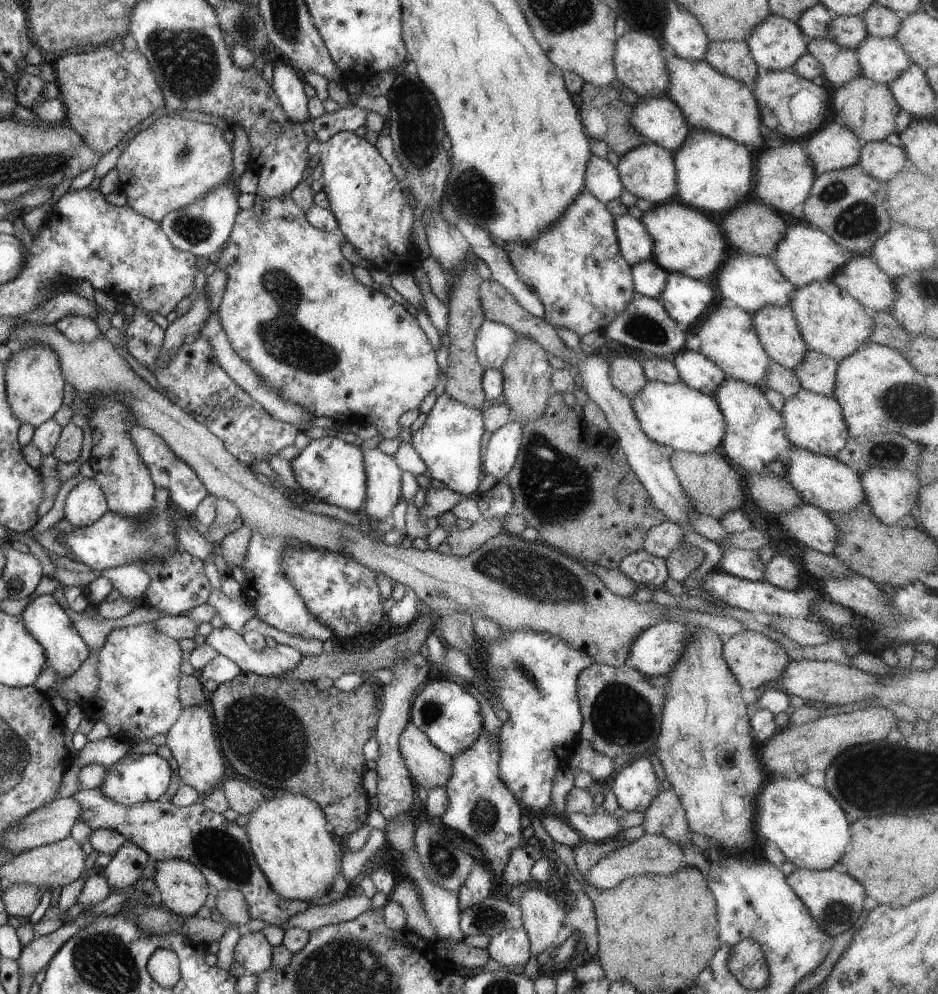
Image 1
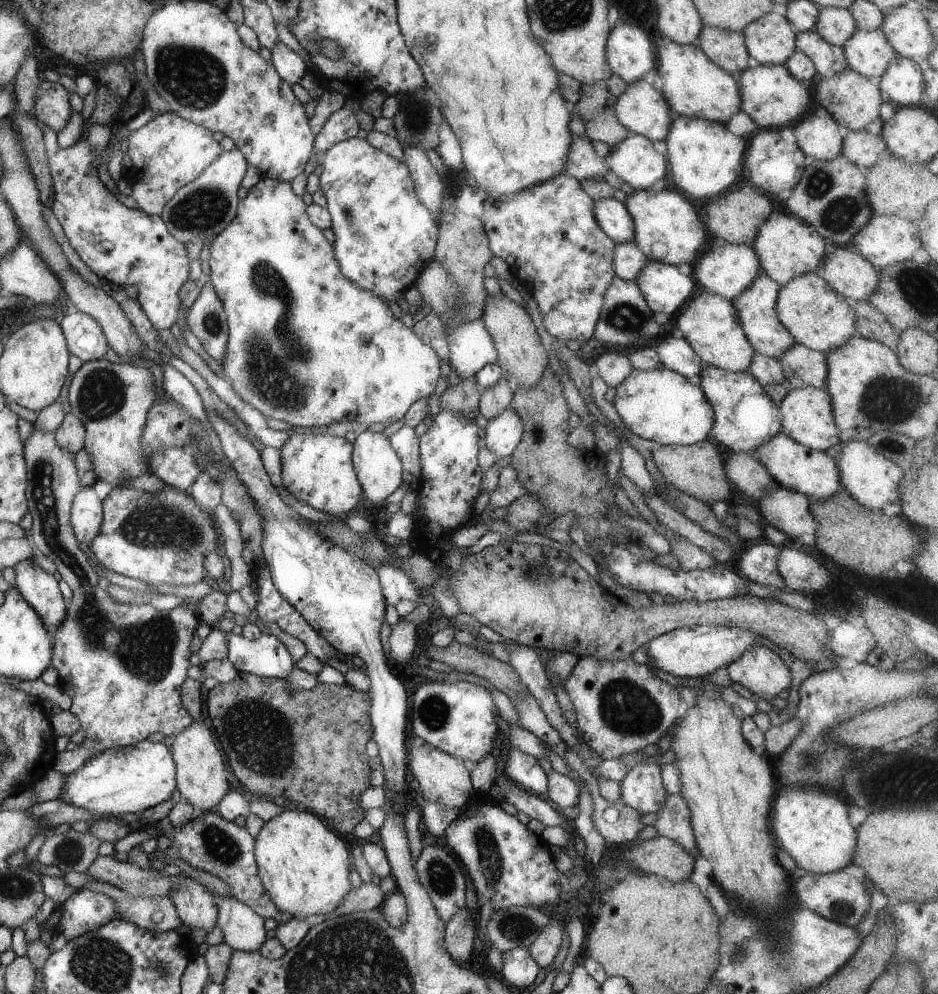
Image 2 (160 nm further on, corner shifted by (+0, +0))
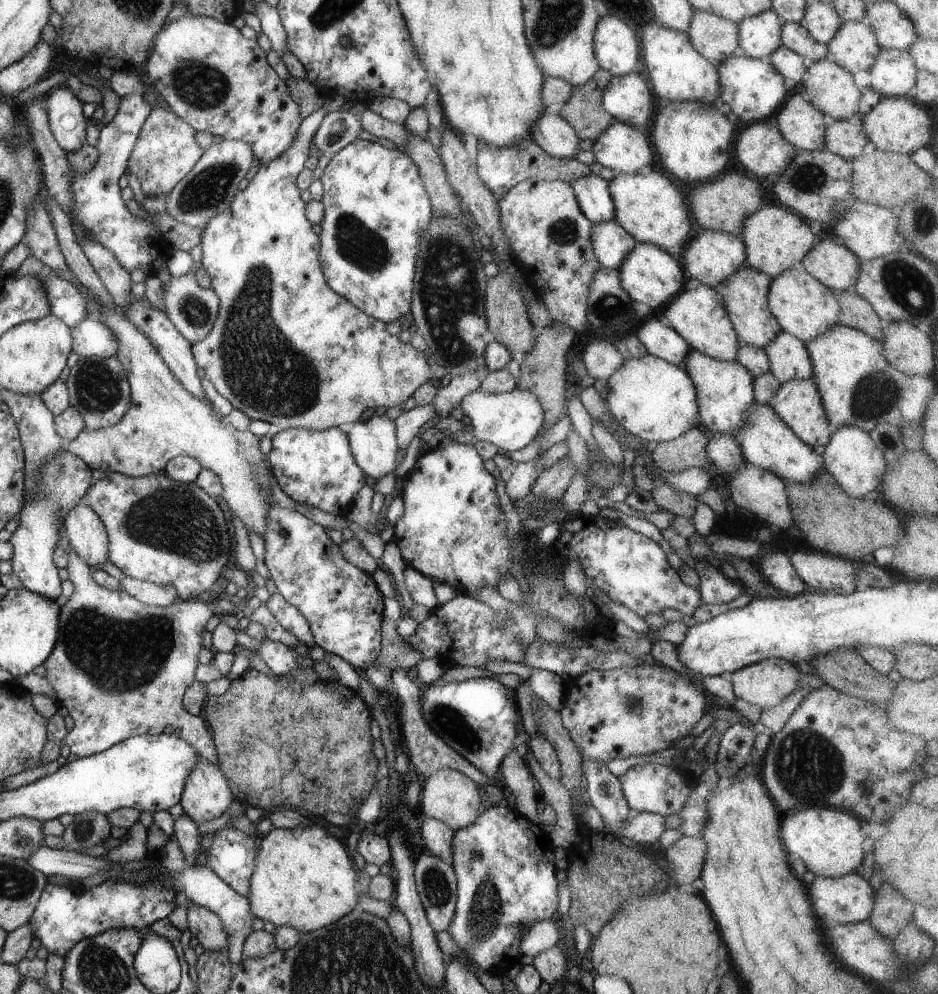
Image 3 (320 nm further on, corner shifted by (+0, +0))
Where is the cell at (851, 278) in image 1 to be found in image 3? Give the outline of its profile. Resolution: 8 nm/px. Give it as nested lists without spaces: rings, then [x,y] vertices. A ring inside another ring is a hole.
[[[832,239],[818,240],[800,262],[808,274],[834,293],[852,290],[859,278],[860,263],[861,260],[848,247],[835,244]]]

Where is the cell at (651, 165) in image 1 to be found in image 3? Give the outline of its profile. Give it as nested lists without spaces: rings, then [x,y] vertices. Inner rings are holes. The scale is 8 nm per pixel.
[[[615,120],[609,129],[595,138],[592,152],[596,162],[616,174],[645,172],[658,166],[648,132],[622,121]]]

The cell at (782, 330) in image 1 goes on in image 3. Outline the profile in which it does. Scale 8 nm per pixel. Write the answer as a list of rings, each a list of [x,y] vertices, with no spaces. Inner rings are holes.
[[[744,266],[715,286],[714,289],[720,295],[740,343],[763,348],[782,332],[778,321],[768,308],[768,289],[771,282],[772,279],[768,275],[755,268]]]

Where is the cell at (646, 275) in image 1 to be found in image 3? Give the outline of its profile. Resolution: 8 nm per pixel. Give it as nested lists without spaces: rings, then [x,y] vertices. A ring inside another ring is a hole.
[[[616,221],[594,223],[592,248],[602,267],[617,270],[624,257],[638,244]]]

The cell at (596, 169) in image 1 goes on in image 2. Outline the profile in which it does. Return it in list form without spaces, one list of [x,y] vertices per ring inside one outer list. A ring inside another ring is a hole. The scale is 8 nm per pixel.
[[[572,135],[572,146],[568,152],[565,175],[570,175],[578,181],[605,180],[605,173],[610,170],[605,158],[600,158],[594,150],[592,142],[587,137]]]

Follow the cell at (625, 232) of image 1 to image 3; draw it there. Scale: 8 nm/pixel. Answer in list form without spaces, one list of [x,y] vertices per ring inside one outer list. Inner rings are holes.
[[[590,173],[569,182],[582,214],[594,223],[614,221],[615,208],[608,183],[600,175]]]

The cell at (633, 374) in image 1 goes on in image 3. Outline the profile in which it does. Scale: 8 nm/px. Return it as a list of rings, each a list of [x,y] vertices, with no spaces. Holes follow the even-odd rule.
[[[596,339],[587,344],[580,352],[580,359],[588,376],[594,380],[607,380],[623,363],[623,356],[610,340]]]

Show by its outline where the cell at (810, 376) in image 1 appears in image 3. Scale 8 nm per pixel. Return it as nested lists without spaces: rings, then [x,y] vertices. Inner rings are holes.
[[[782,331],[763,349],[769,360],[769,372],[781,383],[811,378],[813,366],[806,345],[793,334]]]

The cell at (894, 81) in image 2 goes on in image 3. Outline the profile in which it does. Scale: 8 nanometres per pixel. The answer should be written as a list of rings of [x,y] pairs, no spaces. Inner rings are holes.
[[[882,49],[868,71],[871,89],[884,97],[906,97],[919,69],[907,50]]]

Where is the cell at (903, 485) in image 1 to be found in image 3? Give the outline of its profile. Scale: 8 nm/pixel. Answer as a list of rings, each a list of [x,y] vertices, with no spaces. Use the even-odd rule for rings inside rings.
[[[852,425],[835,428],[823,454],[823,468],[836,479],[846,494],[854,498],[876,497],[879,494],[887,464],[885,456],[878,450],[869,433]]]

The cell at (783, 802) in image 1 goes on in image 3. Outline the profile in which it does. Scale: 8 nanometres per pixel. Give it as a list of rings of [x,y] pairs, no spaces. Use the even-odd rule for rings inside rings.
[[[796,807],[794,812],[781,814],[780,838],[788,856],[797,856],[813,872],[816,877],[837,879],[850,873],[862,865],[865,857],[862,841],[865,839],[860,830],[861,820],[852,813],[832,807],[802,808]]]

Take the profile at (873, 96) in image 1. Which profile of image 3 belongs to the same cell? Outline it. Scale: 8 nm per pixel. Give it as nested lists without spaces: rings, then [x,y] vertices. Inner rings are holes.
[[[828,59],[811,62],[805,70],[805,78],[802,81],[804,83],[803,97],[824,114],[830,114],[834,120],[844,120],[860,112],[862,89],[859,89],[854,83],[853,75]]]

